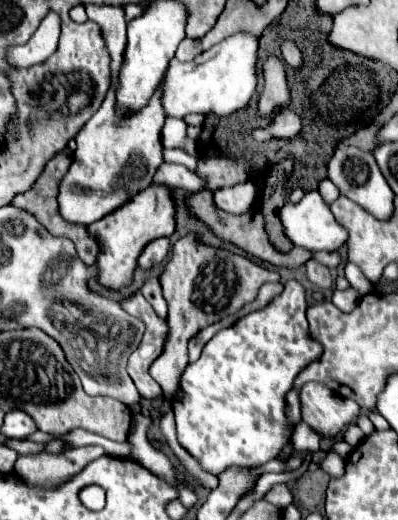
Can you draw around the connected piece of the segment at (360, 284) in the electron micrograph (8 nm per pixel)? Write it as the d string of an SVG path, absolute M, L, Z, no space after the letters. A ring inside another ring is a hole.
M346 264L346 278L348 278L350 286L356 288L356 290L360 292L360 296L372 292L372 288L368 288L368 286L372 286L372 282L360 272L358 266L354 266L354 264Z

